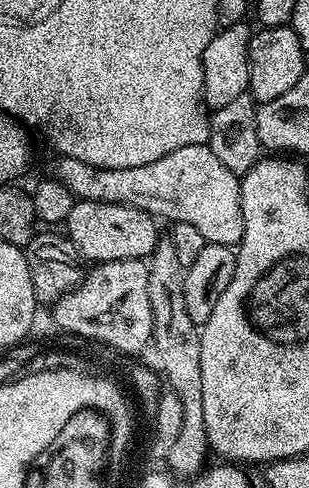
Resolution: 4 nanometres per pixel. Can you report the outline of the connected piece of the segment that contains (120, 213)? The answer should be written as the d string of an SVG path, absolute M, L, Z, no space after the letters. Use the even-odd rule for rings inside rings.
M81 199L73 202L66 220L66 234L72 240L76 250L85 260L92 259L93 264L109 263L110 261L126 261L127 259L147 260L156 247L158 232L156 232L157 220L140 208L126 204L106 204L102 201L90 201Z

